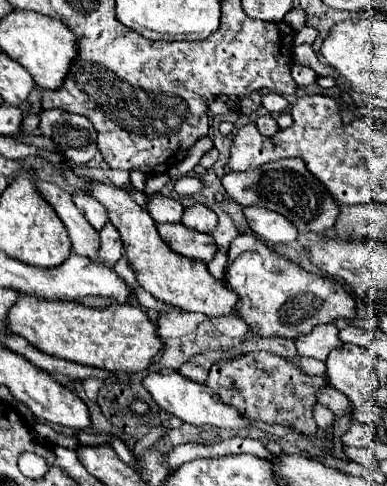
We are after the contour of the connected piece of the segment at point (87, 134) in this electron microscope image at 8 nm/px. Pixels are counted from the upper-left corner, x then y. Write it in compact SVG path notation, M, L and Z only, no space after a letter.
M60 109L40 111L40 133L50 137L64 157L76 165L88 163L96 155L96 131L82 115Z

